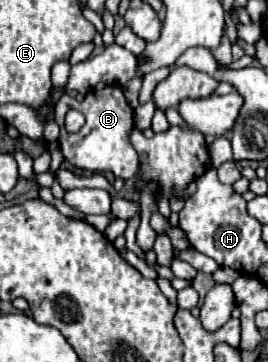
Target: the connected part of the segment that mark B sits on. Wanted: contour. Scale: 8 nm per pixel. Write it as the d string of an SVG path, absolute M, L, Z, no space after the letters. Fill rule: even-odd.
M105 86L103 90L93 90L85 96L83 102L71 98L69 94L63 94L61 100L55 104L53 112L55 122L61 128L59 136L59 148L67 162L71 162L75 168L91 170L91 172L113 172L115 178L129 180L139 172L139 154L129 144L129 130L133 128L133 110L127 104L123 90L119 86ZM75 108L85 116L85 126L77 134L69 134L63 126L65 114Z

